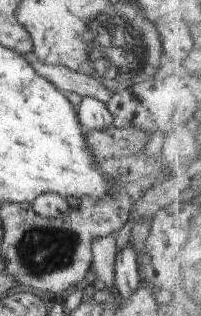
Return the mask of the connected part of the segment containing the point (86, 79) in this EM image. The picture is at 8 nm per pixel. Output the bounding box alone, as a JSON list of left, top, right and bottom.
[26,56,112,104]

